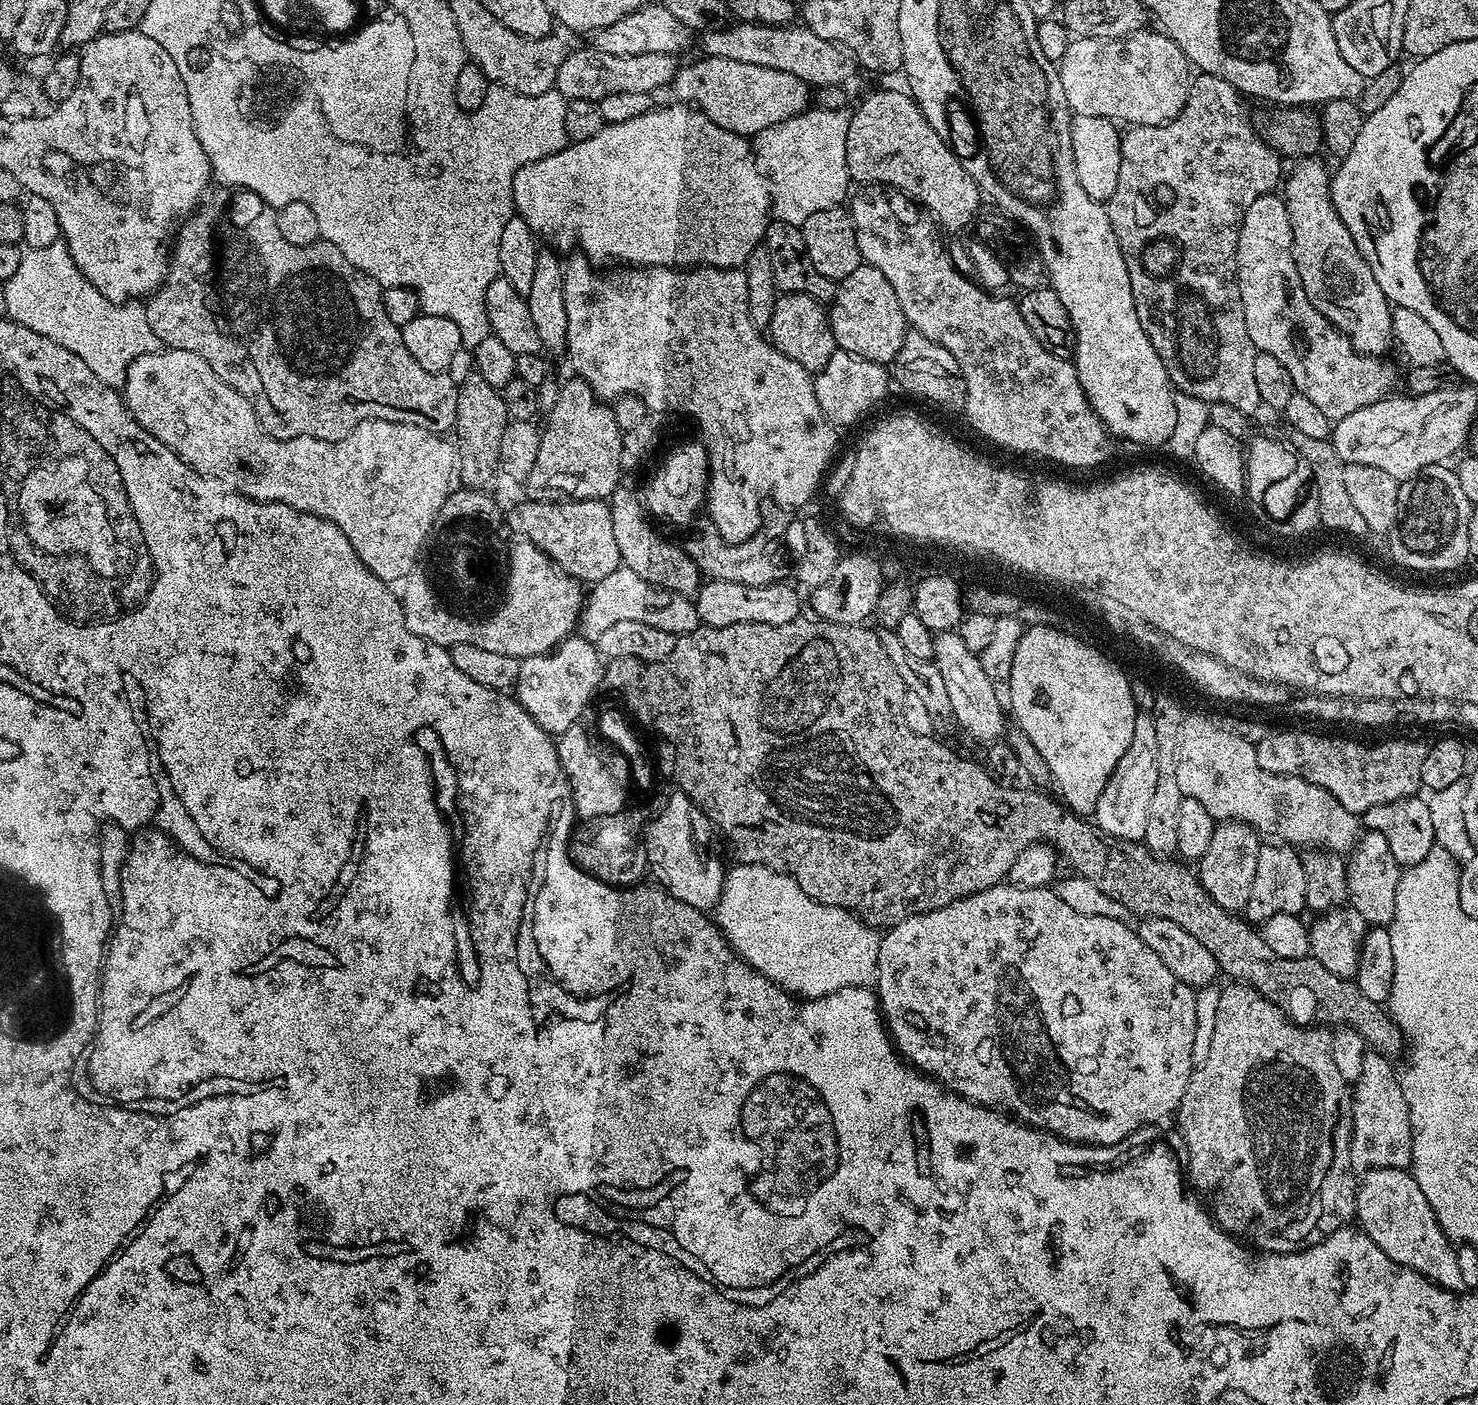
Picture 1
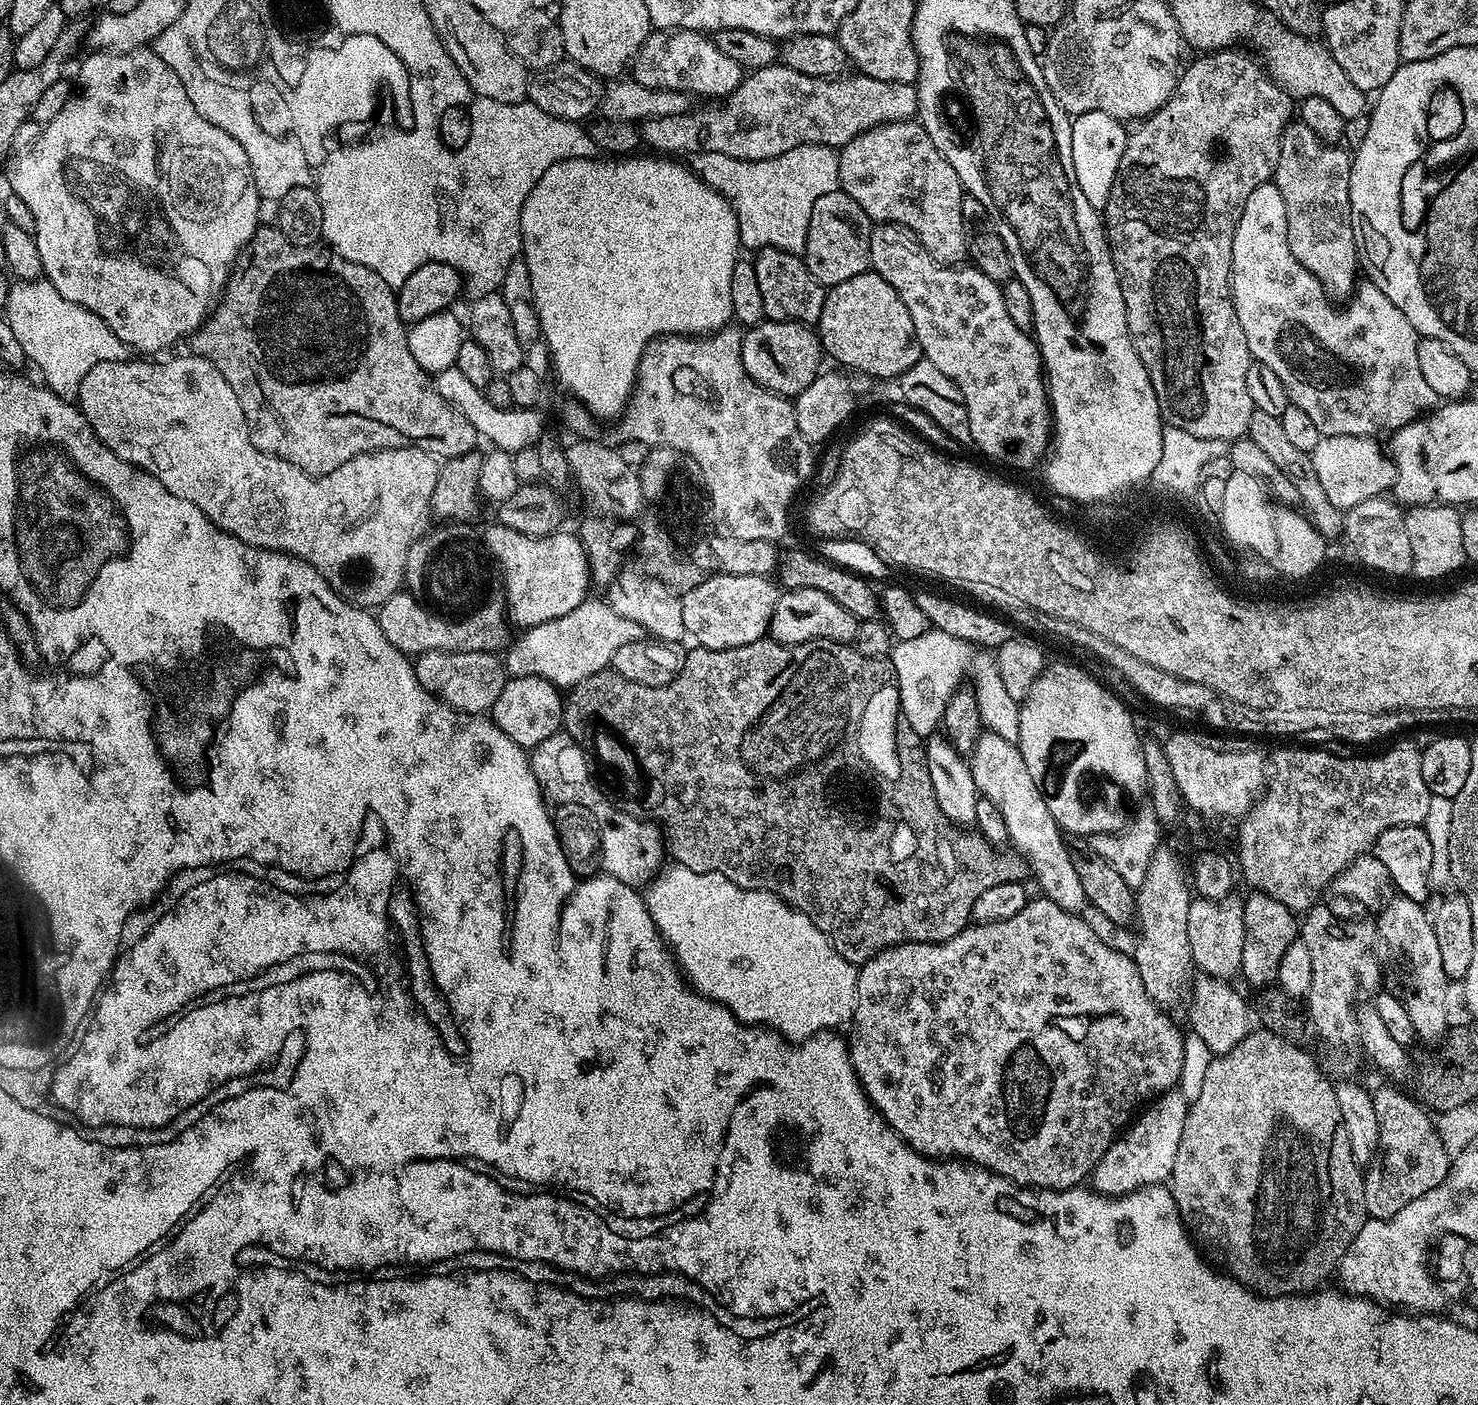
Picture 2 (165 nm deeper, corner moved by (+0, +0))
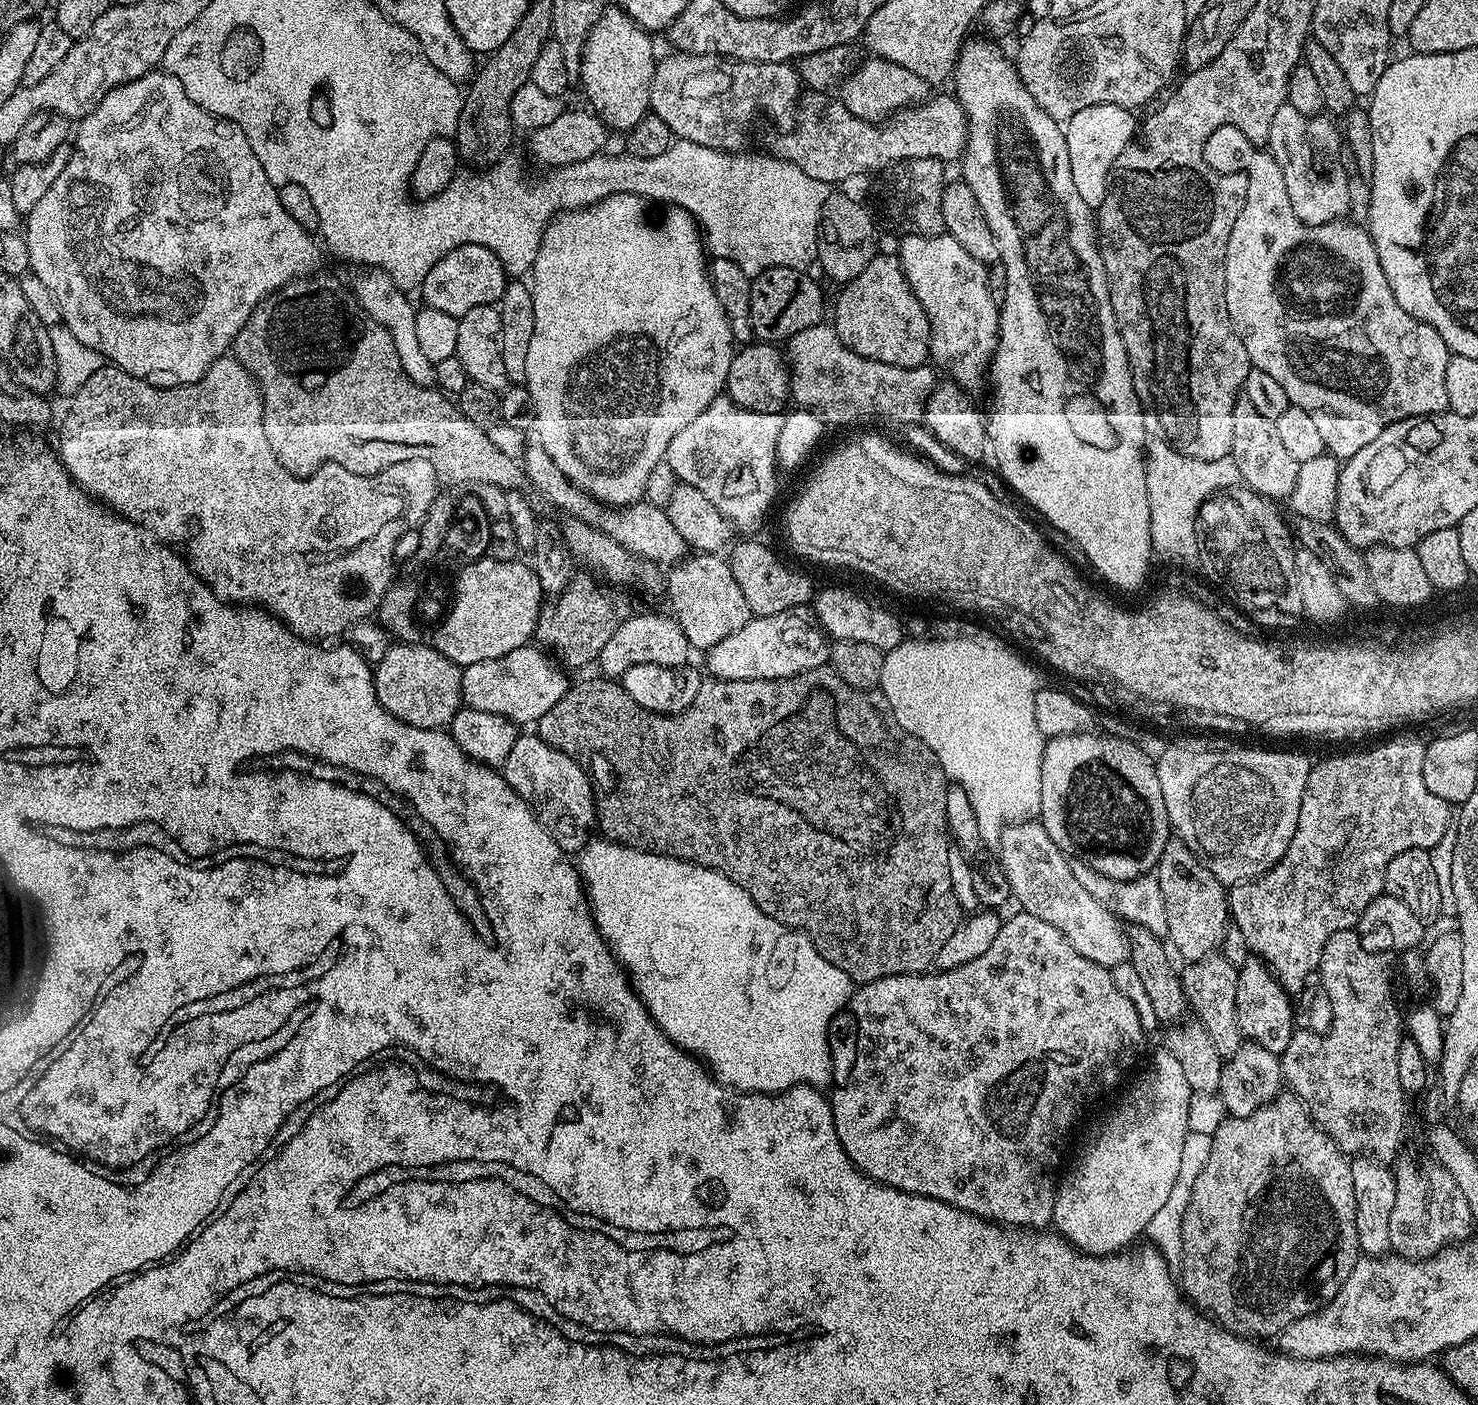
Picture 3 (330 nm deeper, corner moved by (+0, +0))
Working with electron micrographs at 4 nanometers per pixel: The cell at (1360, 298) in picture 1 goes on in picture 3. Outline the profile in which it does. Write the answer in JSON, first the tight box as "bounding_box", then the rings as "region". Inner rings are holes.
{"bounding_box":[1266,102,1352,224],"region":[[[1287,102],[1274,114],[1270,122],[1270,134],[1266,145],[1267,151],[1282,166],[1282,178],[1286,178],[1286,194],[1290,194],[1290,206],[1294,206],[1294,214],[1307,224],[1329,224],[1335,220],[1345,219],[1349,214],[1348,207],[1352,204],[1352,192],[1348,189],[1348,172],[1344,169],[1344,160],[1340,157],[1342,136],[1336,133],[1336,128],[1323,115],[1307,116],[1298,114],[1294,106]]]}

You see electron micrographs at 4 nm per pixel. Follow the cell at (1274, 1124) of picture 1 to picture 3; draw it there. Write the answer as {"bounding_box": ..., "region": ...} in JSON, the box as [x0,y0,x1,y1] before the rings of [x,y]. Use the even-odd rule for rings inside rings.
{"bounding_box":[1178,1090,1362,1338],"region":[[[1288,1090],[1281,1091],[1276,1099],[1265,1104],[1263,1108],[1254,1110],[1254,1114],[1246,1118],[1237,1116],[1225,1118],[1211,1137],[1210,1158],[1207,1159],[1206,1166],[1202,1166],[1194,1182],[1190,1202],[1182,1218],[1182,1256],[1178,1265],[1178,1284],[1183,1295],[1195,1307],[1228,1332],[1245,1338],[1264,1338],[1260,1336],[1276,1338],[1282,1330],[1286,1330],[1286,1326],[1290,1326],[1290,1322],[1298,1322],[1298,1318],[1306,1318],[1314,1314],[1321,1307],[1322,1302],[1332,1300],[1334,1294],[1338,1294],[1342,1282],[1350,1278],[1350,1270],[1354,1270],[1354,1266],[1362,1258],[1356,1225],[1352,1165],[1349,1157],[1340,1151],[1337,1144],[1316,1127],[1307,1104]]]}

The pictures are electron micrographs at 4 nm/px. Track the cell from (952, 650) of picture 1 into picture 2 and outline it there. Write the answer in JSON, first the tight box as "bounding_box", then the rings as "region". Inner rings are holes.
{"bounding_box":[970,731,1086,913],"region":[[[981,731],[970,755],[970,767],[977,793],[1002,814],[1011,847],[1023,856],[1031,875],[1036,875],[1044,891],[1041,893],[1067,912],[1079,913],[1086,901],[1074,862],[1070,862],[1065,833],[1054,814],[1050,814],[1050,806],[1046,806],[1038,786],[1034,786],[1034,778],[1030,778],[1030,769],[1026,767],[1019,747],[997,732]]]}

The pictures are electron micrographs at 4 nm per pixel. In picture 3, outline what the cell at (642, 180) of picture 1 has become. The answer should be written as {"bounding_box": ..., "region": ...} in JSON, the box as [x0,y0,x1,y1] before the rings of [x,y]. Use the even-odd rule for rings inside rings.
{"bounding_box":[524,194,734,506],"region":[[[614,194],[610,198],[590,205],[588,208],[565,210],[553,216],[552,221],[548,223],[548,228],[544,231],[544,237],[538,250],[538,258],[534,258],[534,266],[530,273],[530,287],[532,289],[532,301],[534,302],[534,334],[530,337],[530,350],[526,353],[526,378],[524,379],[524,384],[532,399],[532,413],[536,416],[534,432],[540,435],[537,436],[538,443],[546,450],[546,454],[550,454],[550,458],[558,466],[558,470],[562,470],[562,474],[568,476],[570,483],[577,484],[593,500],[599,500],[605,506],[627,506],[643,501],[648,491],[650,474],[654,470],[654,466],[658,466],[667,457],[668,447],[674,438],[674,434],[678,434],[678,430],[682,430],[682,426],[686,426],[694,418],[698,418],[698,414],[702,414],[702,410],[706,410],[710,406],[710,402],[716,400],[717,396],[725,391],[728,375],[730,374],[730,362],[734,355],[734,341],[730,330],[730,322],[726,318],[726,310],[722,310],[722,302],[718,302],[718,294],[714,294],[714,286],[710,275],[710,260],[706,255],[706,245],[702,239],[702,232],[697,225],[696,219],[686,210],[671,206],[657,206],[644,196],[635,196],[634,194]]]}

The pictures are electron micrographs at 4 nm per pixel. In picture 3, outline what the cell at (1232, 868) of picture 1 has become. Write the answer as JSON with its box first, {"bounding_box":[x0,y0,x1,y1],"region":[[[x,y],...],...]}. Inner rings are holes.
{"bounding_box":[1180,954,1242,1057],"region":[[[1221,954],[1204,956],[1201,960],[1189,963],[1188,969],[1180,972],[1180,981],[1184,987],[1184,996],[1188,1000],[1191,1015],[1202,1025],[1210,1041],[1217,1048],[1221,1057],[1235,1054],[1242,1043],[1238,1026],[1238,1010],[1234,998],[1238,998],[1239,969],[1230,966],[1230,962]]]}

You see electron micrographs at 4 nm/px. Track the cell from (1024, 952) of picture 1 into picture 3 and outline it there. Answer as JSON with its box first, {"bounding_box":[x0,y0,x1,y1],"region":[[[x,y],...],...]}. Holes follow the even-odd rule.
{"bounding_box":[830,910,1146,1230],"region":[[[1020,910],[1017,916],[1012,916],[1003,921],[998,930],[998,938],[994,938],[994,942],[986,949],[986,954],[982,954],[982,958],[978,958],[974,962],[966,962],[964,966],[952,968],[949,972],[941,972],[939,970],[929,970],[911,976],[887,976],[886,978],[878,978],[869,984],[859,985],[853,991],[850,997],[850,1009],[856,1015],[856,1057],[852,1060],[852,1069],[848,1072],[848,1081],[845,1082],[844,1088],[840,1088],[836,1093],[831,1093],[830,1103],[832,1105],[832,1113],[834,1114],[834,1126],[836,1133],[840,1138],[840,1145],[846,1150],[852,1164],[855,1165],[860,1172],[865,1172],[872,1180],[877,1180],[880,1184],[885,1184],[891,1188],[900,1188],[904,1192],[910,1194],[918,1194],[919,1196],[932,1196],[936,1200],[941,1200],[947,1204],[954,1205],[955,1208],[966,1210],[970,1214],[980,1216],[983,1220],[990,1220],[994,1224],[1007,1226],[1009,1228],[1018,1228],[1021,1230],[1044,1230],[1052,1224],[1052,1211],[1054,1210],[1054,1198],[1058,1187],[1058,1175],[1056,1171],[1060,1168],[1060,1147],[1064,1144],[1064,1139],[1068,1136],[1068,1131],[1072,1128],[1072,1123],[1076,1120],[1076,1115],[1091,1102],[1095,1096],[1100,1096],[1103,1092],[1108,1092],[1128,1071],[1132,1068],[1132,1063],[1140,1056],[1140,1047],[1144,1044],[1146,1033],[1142,1022],[1138,1018],[1138,1010],[1134,1010],[1134,1006],[1130,1006],[1130,1000],[1126,998],[1126,994],[1122,994],[1112,984],[1112,973],[1107,968],[1098,966],[1094,962],[1090,962],[1090,958],[1082,958],[1082,954],[1078,954],[1074,950],[1074,946],[1070,946],[1070,942],[1058,930],[1054,930],[1054,926],[1050,926],[1050,922],[1042,922],[1042,918],[1034,918],[1034,914]]]}

